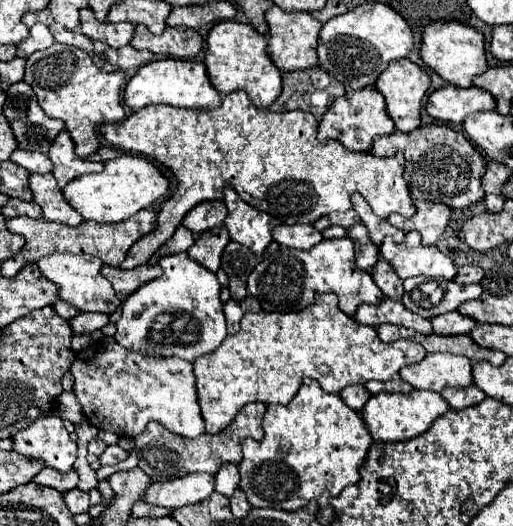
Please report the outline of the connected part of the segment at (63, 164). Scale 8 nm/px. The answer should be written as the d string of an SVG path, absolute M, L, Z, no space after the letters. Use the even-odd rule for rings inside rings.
M61 130L61 134L57 134L47 156L53 162L51 174L55 176L59 188L63 188L73 178L79 178L79 176L89 174L89 172L101 172L103 170L101 162L89 162L89 160L83 160L75 154L75 144L73 144L67 130Z

